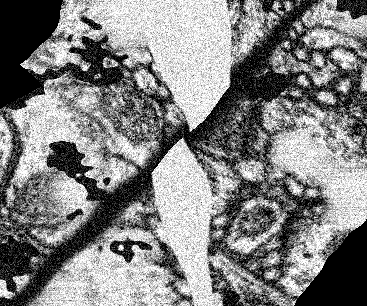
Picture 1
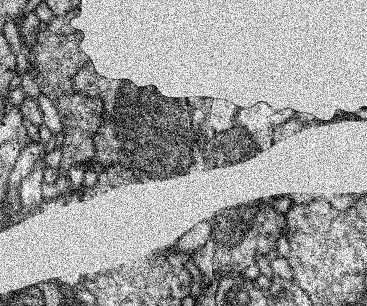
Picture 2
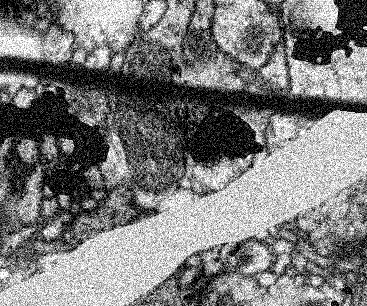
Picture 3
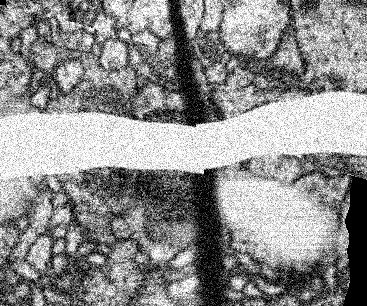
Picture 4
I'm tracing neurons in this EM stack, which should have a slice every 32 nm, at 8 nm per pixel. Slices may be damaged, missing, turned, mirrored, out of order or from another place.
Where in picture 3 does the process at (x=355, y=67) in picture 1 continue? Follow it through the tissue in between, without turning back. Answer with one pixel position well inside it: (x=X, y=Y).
(x=28, y=207)

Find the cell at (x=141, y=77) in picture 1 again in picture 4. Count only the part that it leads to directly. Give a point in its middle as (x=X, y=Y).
(x=114, y=54)

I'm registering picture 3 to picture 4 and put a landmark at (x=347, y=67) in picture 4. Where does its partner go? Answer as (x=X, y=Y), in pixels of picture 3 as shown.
(x=332, y=90)

